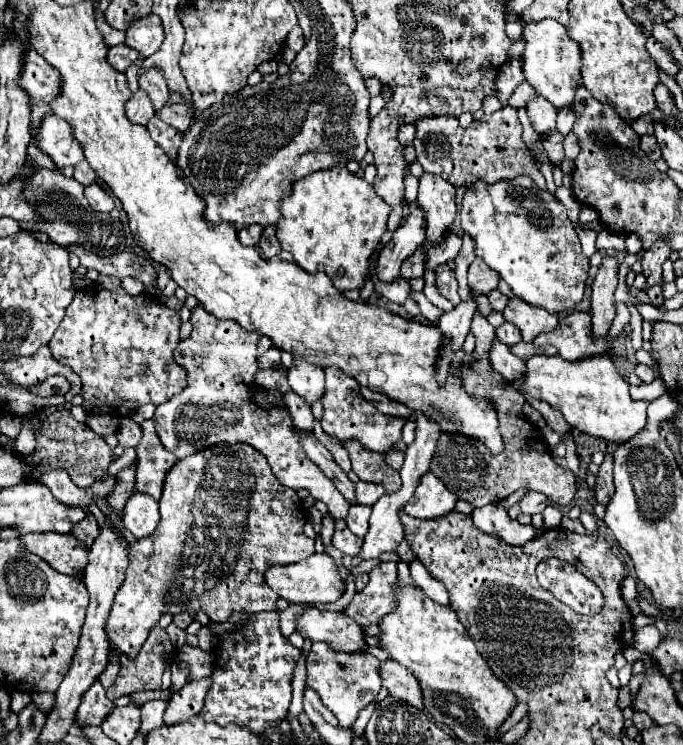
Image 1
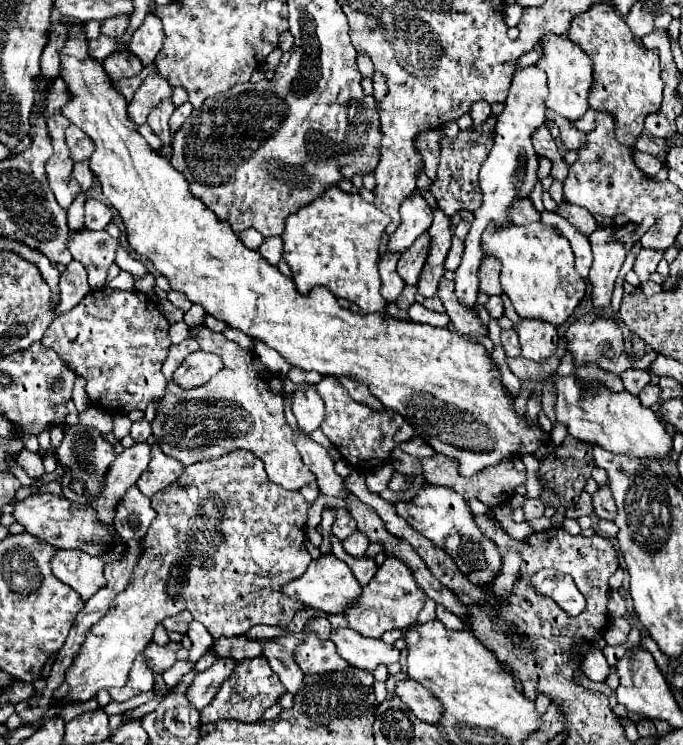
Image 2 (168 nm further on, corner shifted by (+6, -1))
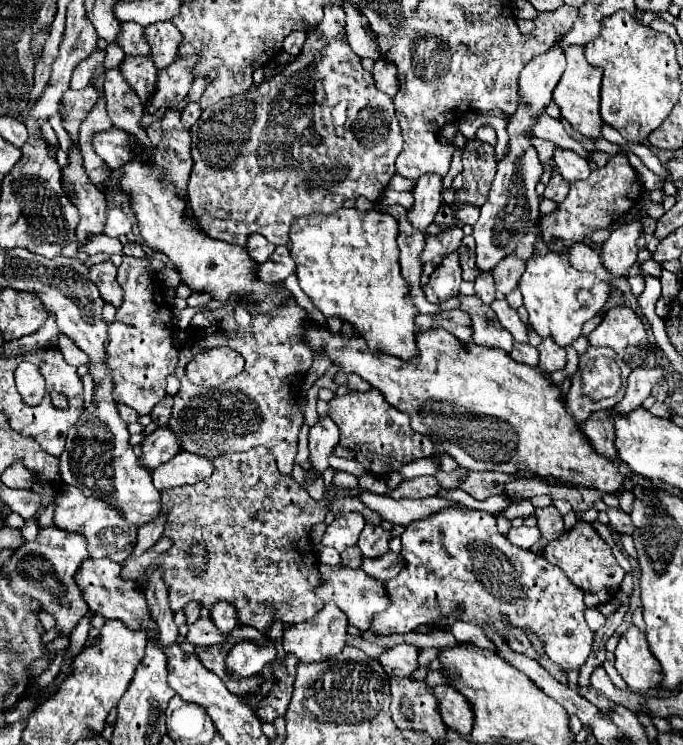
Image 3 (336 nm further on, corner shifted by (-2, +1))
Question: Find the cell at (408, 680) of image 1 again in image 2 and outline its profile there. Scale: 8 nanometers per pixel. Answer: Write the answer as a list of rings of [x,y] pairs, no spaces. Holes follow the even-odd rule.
[[[402,679],[396,683],[396,693],[402,699],[402,703],[406,703],[406,707],[410,707],[410,711],[418,719],[426,723],[438,723],[442,715],[442,705],[422,685],[414,683],[412,679]]]

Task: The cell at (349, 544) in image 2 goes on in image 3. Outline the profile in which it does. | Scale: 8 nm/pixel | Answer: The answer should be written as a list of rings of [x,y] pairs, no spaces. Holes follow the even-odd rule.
[[[366,525],[360,533],[360,539],[358,539],[358,547],[362,549],[364,557],[370,557],[370,559],[376,559],[376,557],[382,557],[384,553],[390,551],[388,543],[390,543],[392,535],[390,531],[382,529],[382,527],[374,527],[374,525]]]

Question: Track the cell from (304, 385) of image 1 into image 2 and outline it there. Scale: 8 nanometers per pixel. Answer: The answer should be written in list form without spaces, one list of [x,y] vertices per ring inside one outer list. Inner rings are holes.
[[[296,389],[292,395],[292,413],[298,419],[298,427],[312,433],[324,419],[324,401],[316,389]]]

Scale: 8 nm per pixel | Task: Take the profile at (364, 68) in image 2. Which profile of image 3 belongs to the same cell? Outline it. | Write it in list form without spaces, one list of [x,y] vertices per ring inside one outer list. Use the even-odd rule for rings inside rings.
[[[344,1],[344,13],[346,13],[346,37],[348,37],[348,45],[354,49],[354,53],[358,57],[370,57],[372,61],[376,61],[380,57],[378,45],[376,45],[376,37],[366,21],[366,17],[362,17],[362,13],[358,13],[358,9],[354,9],[354,5],[350,5],[350,1]]]

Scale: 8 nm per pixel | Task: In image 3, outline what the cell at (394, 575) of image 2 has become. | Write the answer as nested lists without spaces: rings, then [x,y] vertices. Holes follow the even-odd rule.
[[[460,505],[438,511],[426,521],[416,521],[408,525],[402,535],[402,557],[406,559],[406,567],[398,577],[386,581],[390,607],[374,617],[370,627],[372,633],[408,633],[418,625],[432,623],[432,609],[452,609],[458,611],[458,619],[462,621],[478,627],[490,625],[504,641],[508,641],[508,629],[512,627],[518,627],[522,633],[532,631],[544,645],[546,655],[564,671],[580,669],[588,659],[594,633],[584,619],[586,605],[582,589],[576,587],[562,573],[562,569],[550,565],[542,555],[534,555],[530,549],[520,549],[508,543],[508,539],[498,533],[494,515]]]

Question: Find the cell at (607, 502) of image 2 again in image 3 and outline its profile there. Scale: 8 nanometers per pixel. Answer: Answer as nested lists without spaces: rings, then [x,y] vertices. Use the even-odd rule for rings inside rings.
[[[608,509],[608,517],[610,517],[610,527],[616,533],[620,533],[620,535],[632,535],[634,525],[632,525],[628,513],[624,513],[622,509]]]

